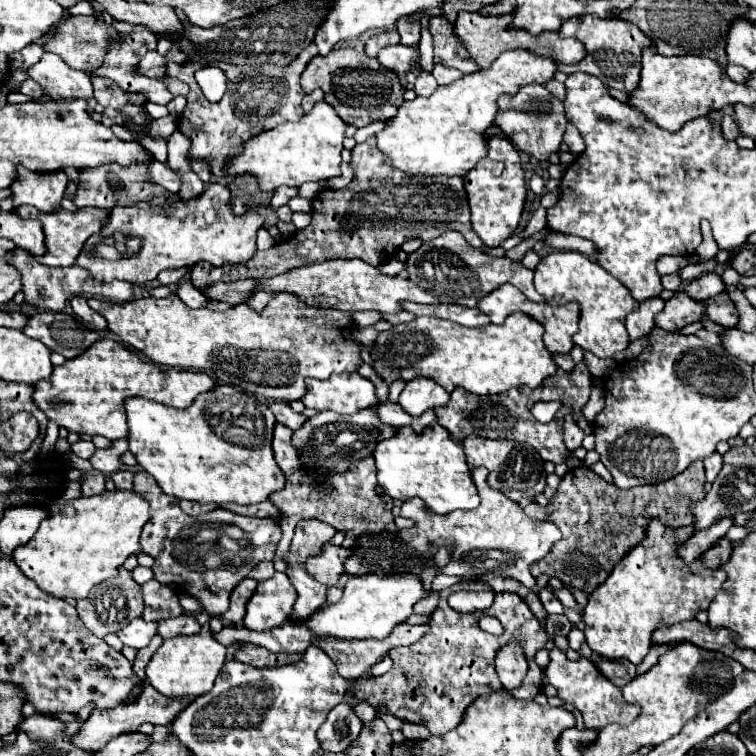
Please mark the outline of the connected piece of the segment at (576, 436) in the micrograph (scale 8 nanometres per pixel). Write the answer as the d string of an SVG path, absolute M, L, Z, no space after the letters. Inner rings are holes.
M565 416L565 428L563 428L563 434L565 434L565 446L569 450L575 450L581 446L583 438L585 438L585 432L571 420L571 416Z

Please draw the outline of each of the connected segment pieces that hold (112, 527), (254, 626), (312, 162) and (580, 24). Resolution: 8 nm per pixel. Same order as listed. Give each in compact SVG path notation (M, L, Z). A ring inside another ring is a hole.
M115 488L115 490L105 490L91 498L77 498L77 500L57 498L49 504L47 518L41 520L35 536L25 546L17 546L13 550L13 560L23 570L23 574L47 594L55 598L79 600L85 598L95 584L117 576L123 562L131 554L139 552L139 536L143 524L147 524L147 518L149 518L149 504L135 490Z
M275 572L271 578L257 584L253 596L247 602L245 628L249 630L271 630L289 620L289 612L295 602L295 588L287 574Z
M317 102L299 122L279 124L273 130L261 132L247 140L243 152L227 168L229 176L251 174L259 180L261 190L275 190L279 186L301 186L305 182L321 182L341 174L341 152L347 124L339 118L331 104Z
M583 14L583 16L575 16L563 22L559 36L573 36L579 42L585 44L587 48L587 56L579 62L579 64L571 64L571 66L559 66L559 72L565 74L573 74L573 72L587 72L591 76L597 76L599 80L603 80L609 88L615 90L625 90L625 92L633 92L639 86L639 74L641 74L641 50L645 46L651 46L653 42L631 22L625 22L621 18L613 18L613 20L605 20L599 16L591 16L591 14Z

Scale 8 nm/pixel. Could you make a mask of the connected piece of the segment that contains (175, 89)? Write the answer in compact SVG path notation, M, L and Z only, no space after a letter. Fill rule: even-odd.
M165 76L165 86L167 86L167 90L173 94L173 96L185 96L187 92L189 92L189 88L187 88L187 84L183 84L183 82L179 82L177 78L173 78L173 76Z

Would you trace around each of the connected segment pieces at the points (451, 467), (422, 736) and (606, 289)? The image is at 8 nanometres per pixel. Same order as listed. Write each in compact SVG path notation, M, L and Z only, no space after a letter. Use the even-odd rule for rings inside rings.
M431 424L421 433L415 433L410 426L398 429L389 440L377 444L375 464L379 486L393 500L421 498L433 512L449 514L453 510L473 510L479 506L479 494L471 480L471 468L463 456L461 442L455 444L441 424Z
M403 722L401 732L409 740L427 740L427 736L431 736L429 730L423 724L407 724L407 722Z
M553 252L545 256L535 270L535 288L549 304L567 304L573 300L581 304L579 332L573 336L573 342L583 350L589 350L599 358L611 358L629 346L631 340L625 330L625 316L639 308L639 302L619 280L615 280L615 276L585 254Z

